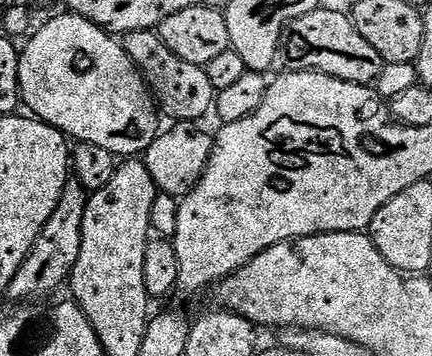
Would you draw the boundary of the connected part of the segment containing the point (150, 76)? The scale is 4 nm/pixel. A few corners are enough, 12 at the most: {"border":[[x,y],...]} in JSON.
{"border":[[160,31],[126,32],[162,117],[198,122],[215,104],[204,67],[167,50]]}

